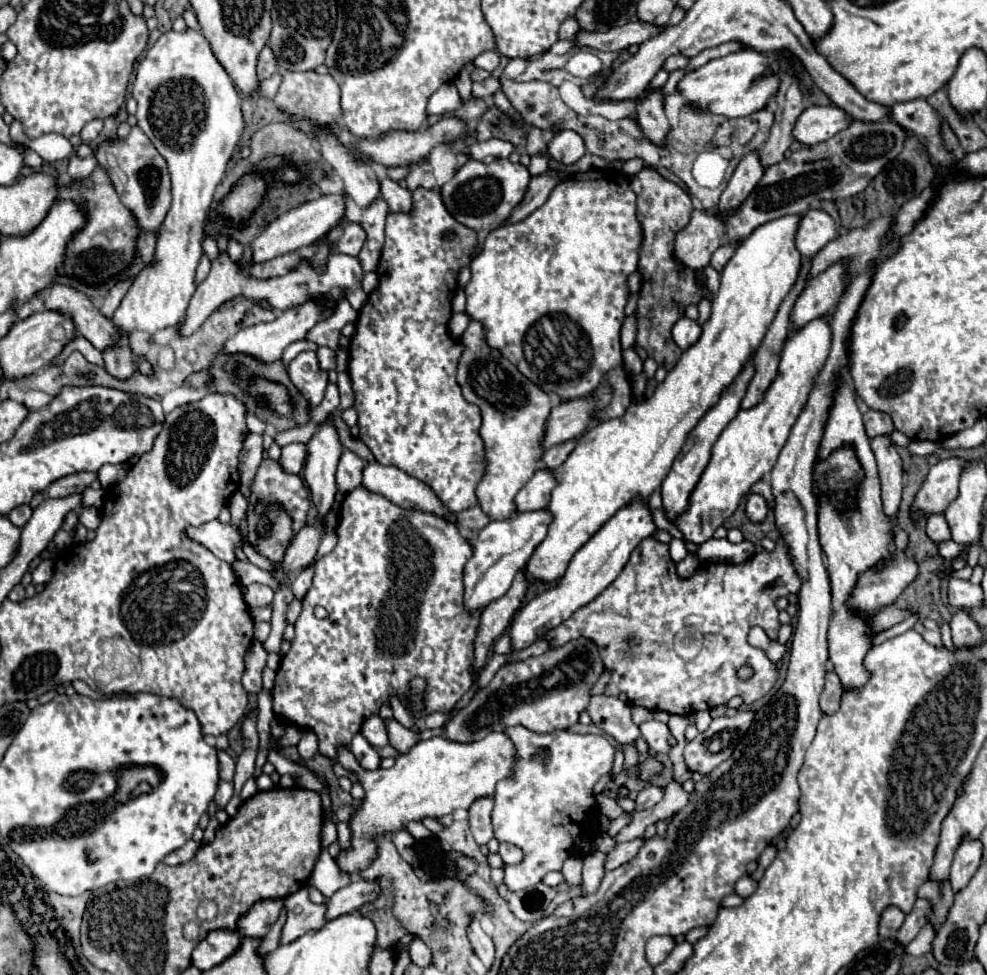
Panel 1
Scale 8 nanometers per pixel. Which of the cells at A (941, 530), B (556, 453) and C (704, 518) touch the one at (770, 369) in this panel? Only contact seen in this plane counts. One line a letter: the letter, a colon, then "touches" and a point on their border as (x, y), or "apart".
A: apart
B: apart
C: touches (772, 381)

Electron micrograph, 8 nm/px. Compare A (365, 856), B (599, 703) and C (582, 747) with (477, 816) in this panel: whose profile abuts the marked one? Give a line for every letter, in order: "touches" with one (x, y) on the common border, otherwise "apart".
A: touches (476, 800)
B: apart
C: touches (491, 817)

